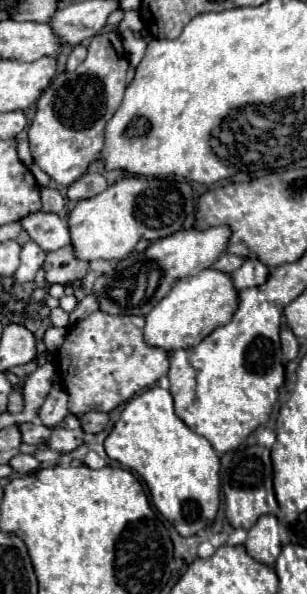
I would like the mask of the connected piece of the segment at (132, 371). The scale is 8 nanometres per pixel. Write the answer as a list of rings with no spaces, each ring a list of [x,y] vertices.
[[[94,311],[88,315],[88,319],[82,319],[80,323],[74,323],[68,329],[66,341],[58,351],[58,365],[60,365],[60,375],[62,375],[62,385],[66,387],[70,401],[68,401],[68,411],[74,413],[76,417],[82,417],[88,411],[112,411],[120,403],[126,403],[132,399],[136,393],[150,389],[162,375],[168,373],[168,351],[160,347],[150,347],[144,343],[142,337],[144,331],[144,317],[136,315],[108,315],[104,311]]]

